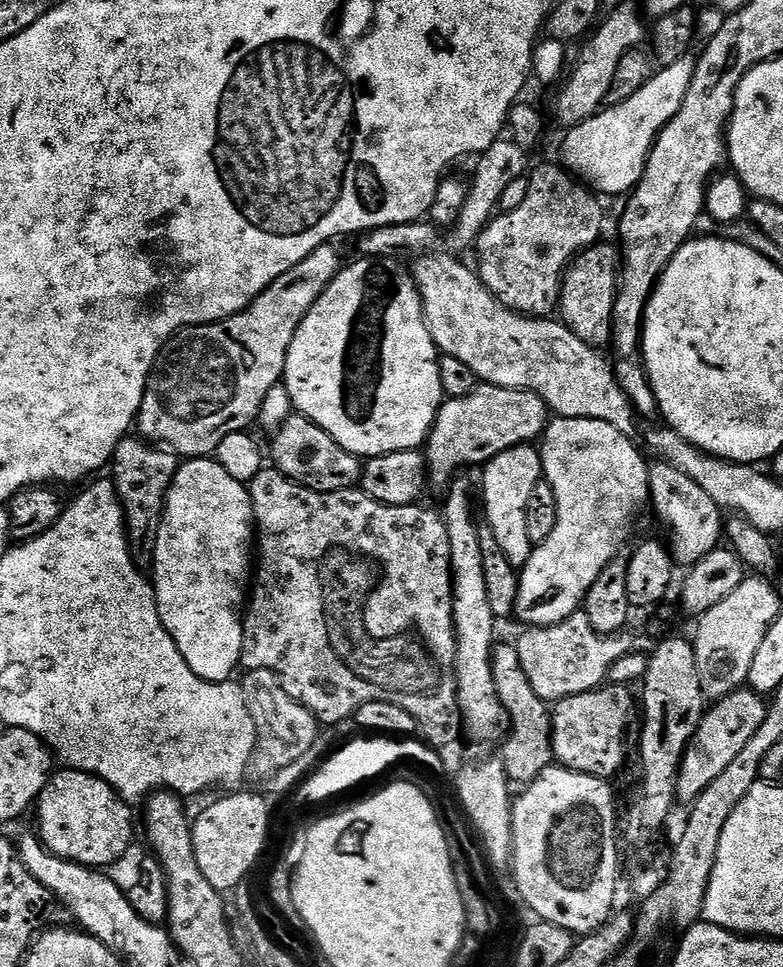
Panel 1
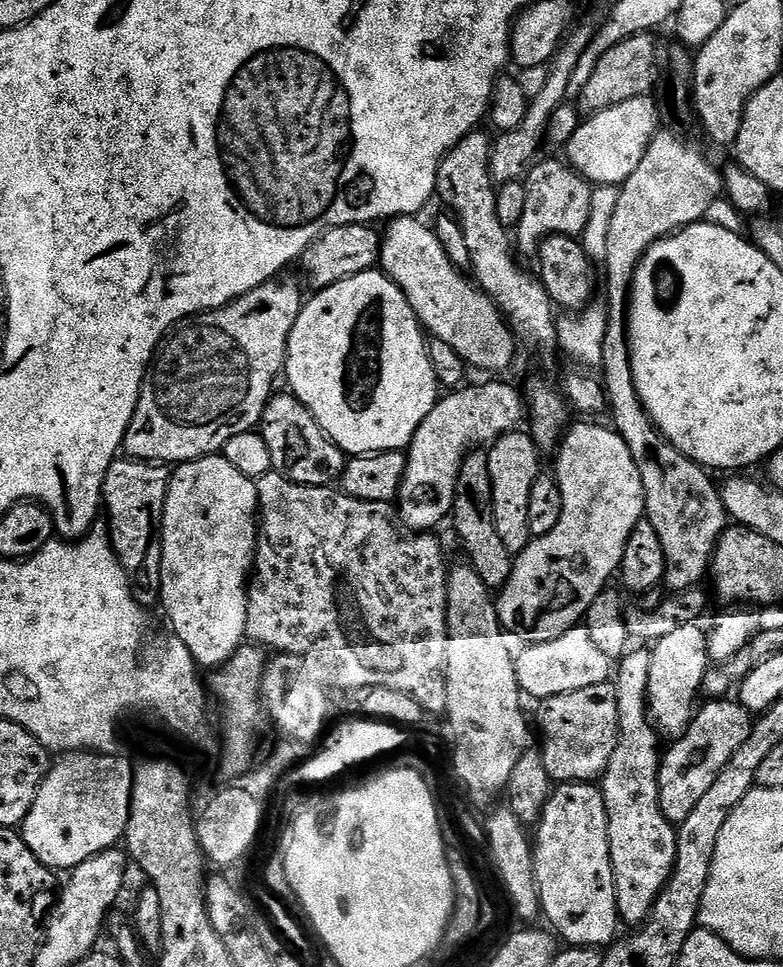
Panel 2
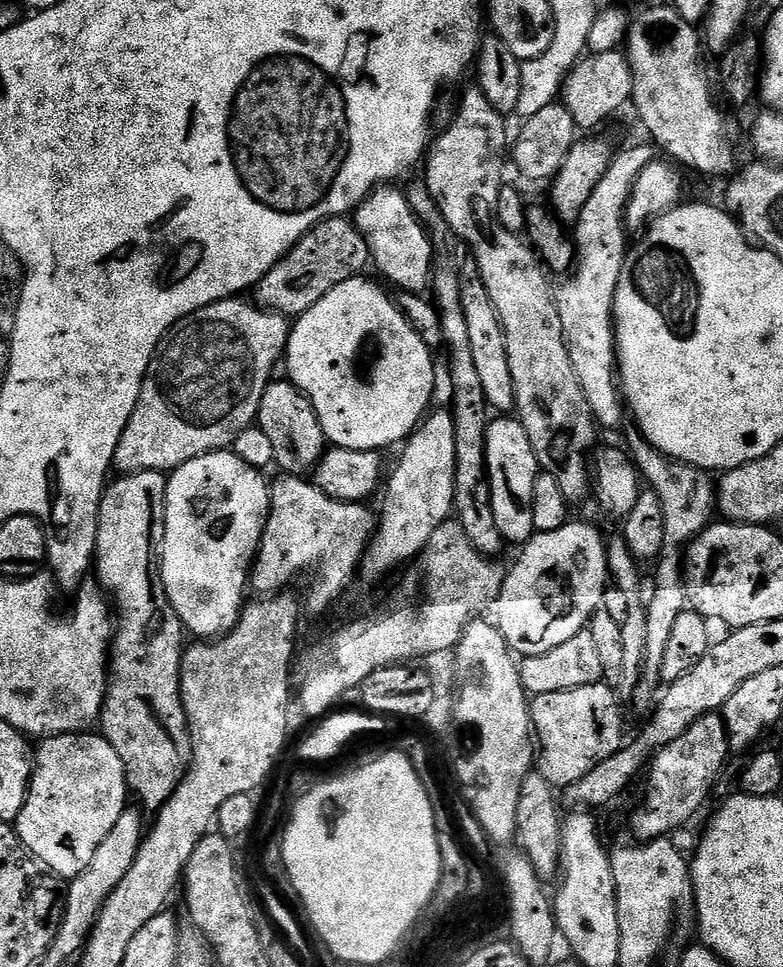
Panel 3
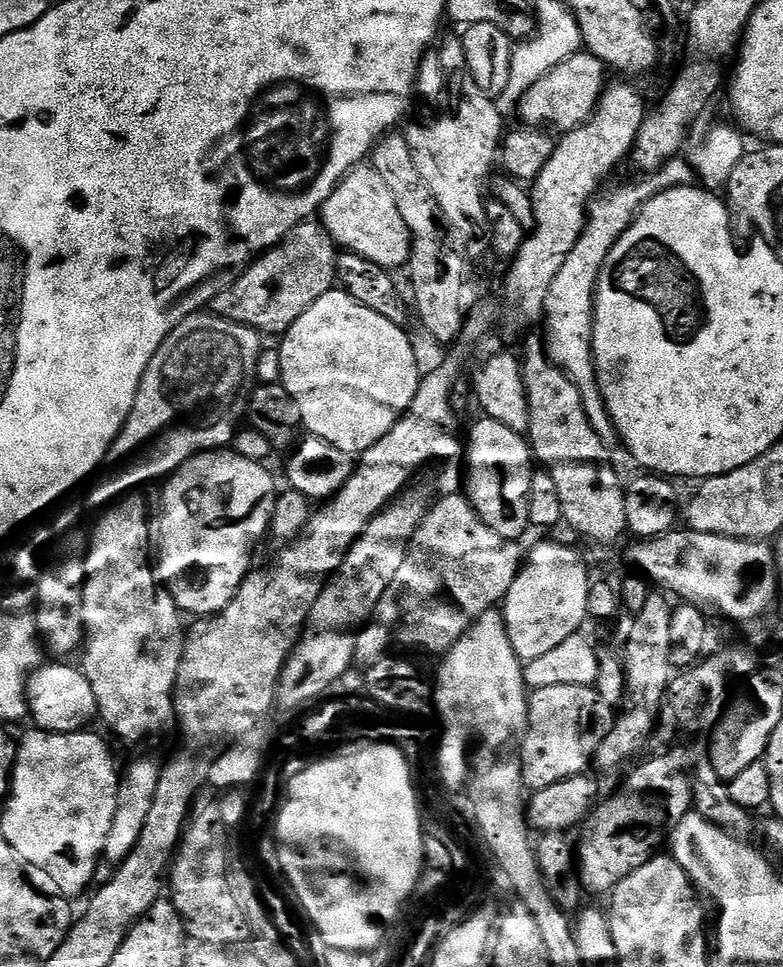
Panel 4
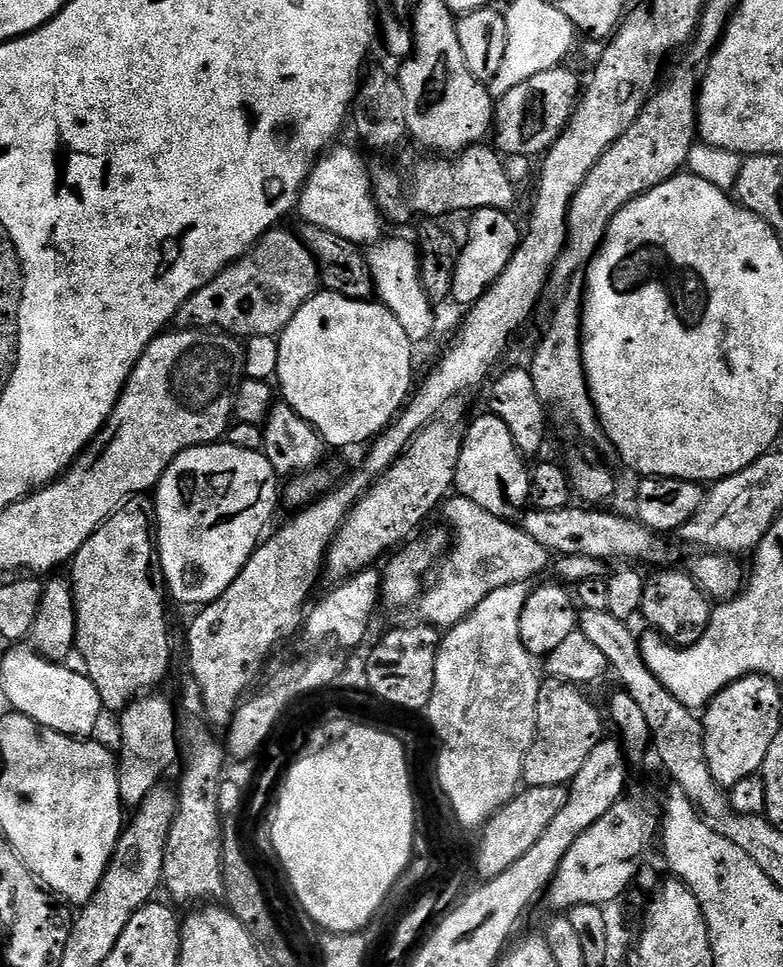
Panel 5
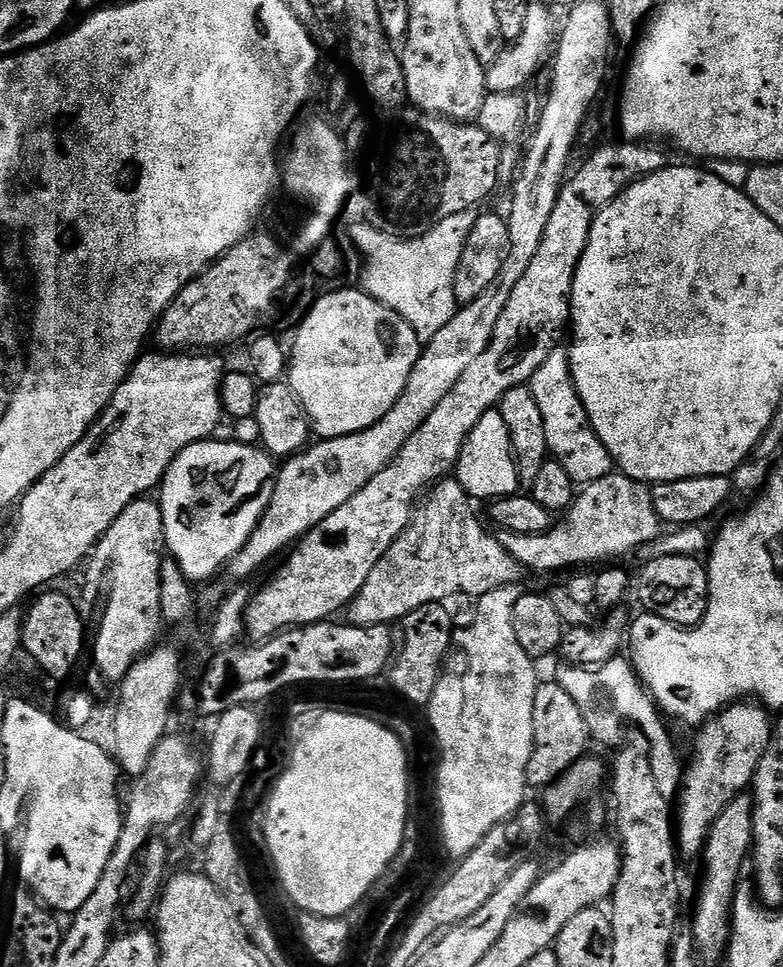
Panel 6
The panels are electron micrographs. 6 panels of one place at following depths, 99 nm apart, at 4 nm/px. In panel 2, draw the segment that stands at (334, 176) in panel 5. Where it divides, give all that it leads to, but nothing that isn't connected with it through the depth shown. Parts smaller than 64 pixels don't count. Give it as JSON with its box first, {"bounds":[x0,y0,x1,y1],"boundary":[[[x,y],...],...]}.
{"bounds":[379,216,518,372],"boundary":[[[397,216],[387,221],[385,228],[388,229],[382,232],[379,267],[404,291],[421,325],[433,337],[446,342],[447,346],[452,346],[464,359],[465,364],[473,369],[481,368],[484,372],[506,371],[516,360],[518,341],[516,333],[512,331],[508,321],[496,307],[496,303],[486,293],[480,291],[467,275],[462,274],[461,269],[454,267],[446,250],[442,250],[442,242],[438,242],[435,231],[429,225],[427,228],[420,218]]]}

